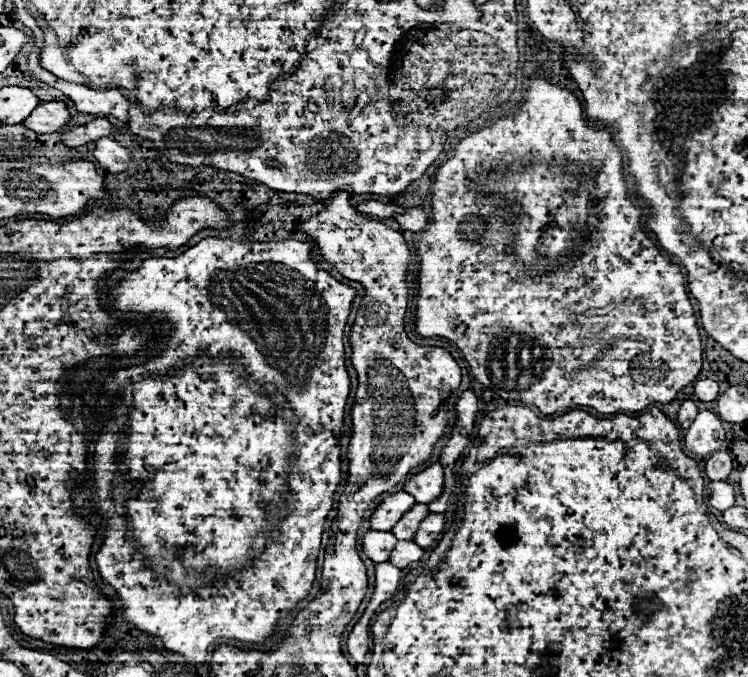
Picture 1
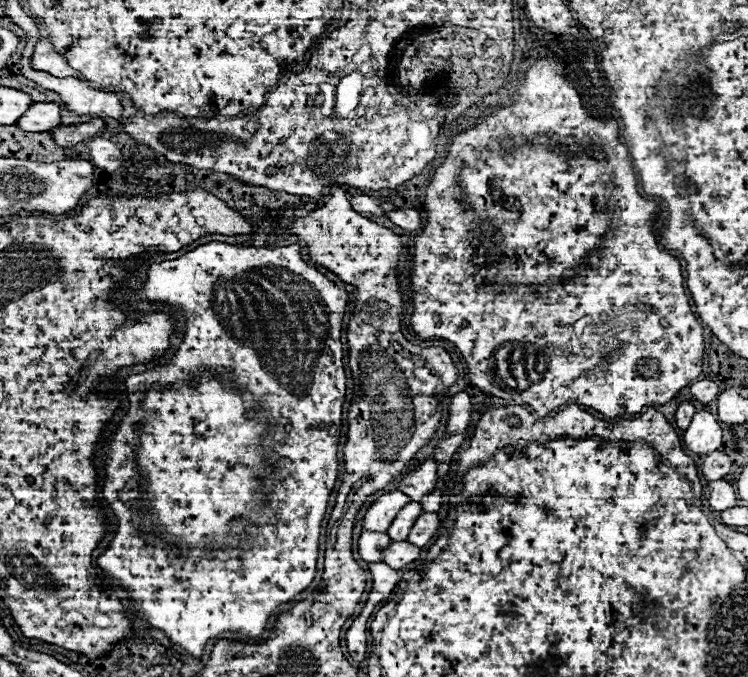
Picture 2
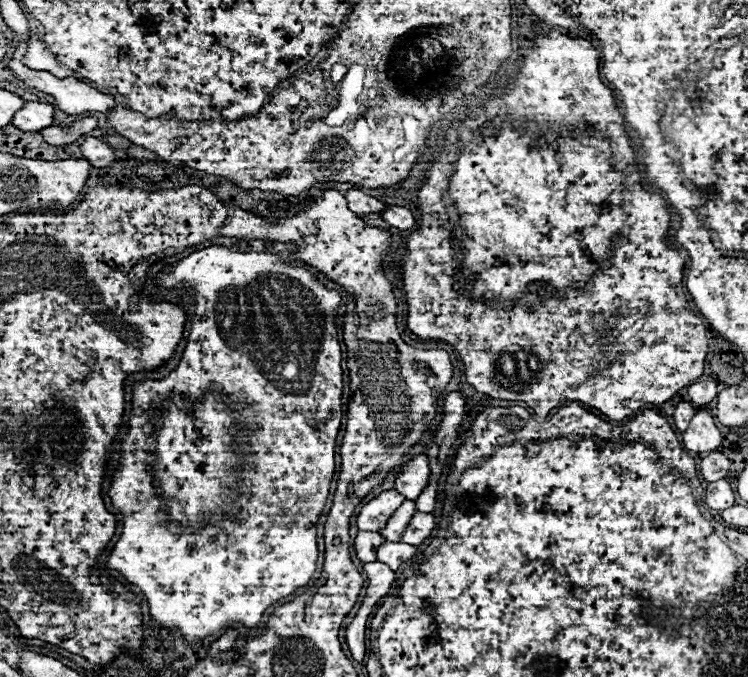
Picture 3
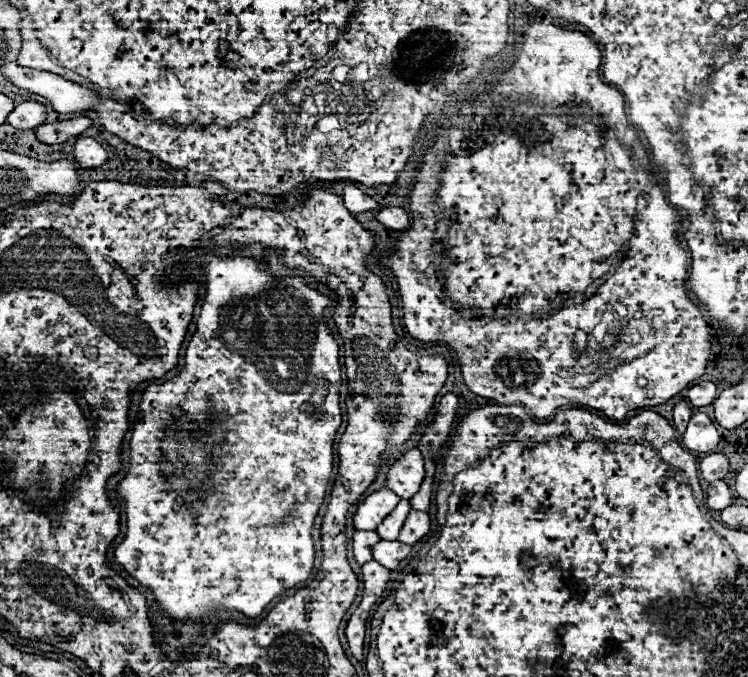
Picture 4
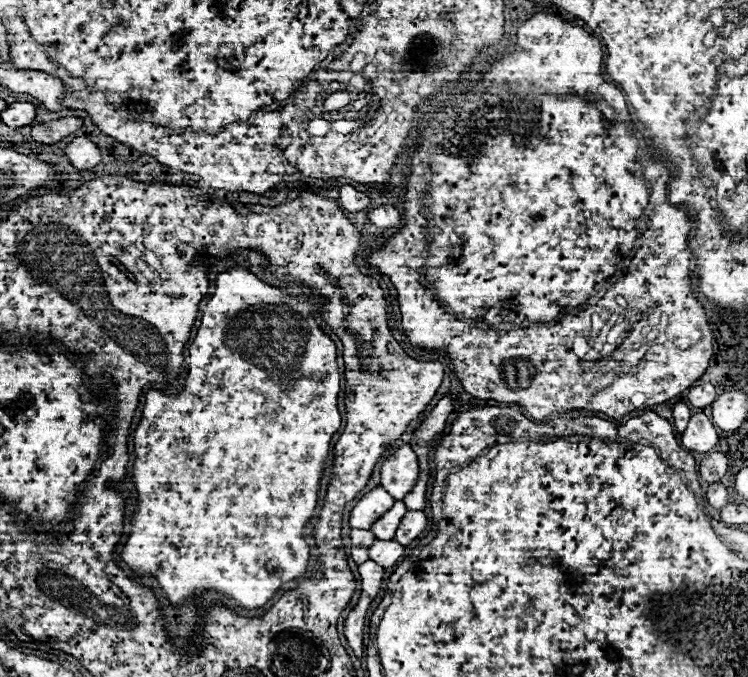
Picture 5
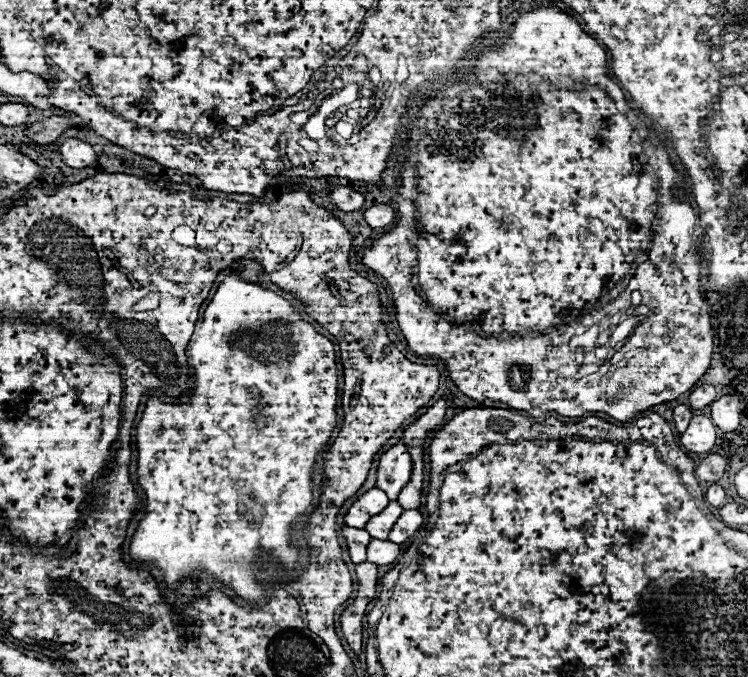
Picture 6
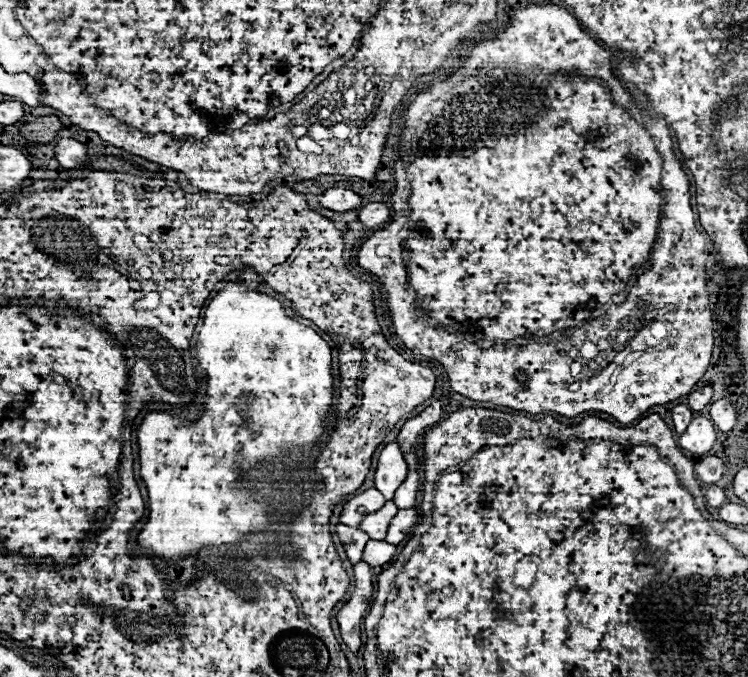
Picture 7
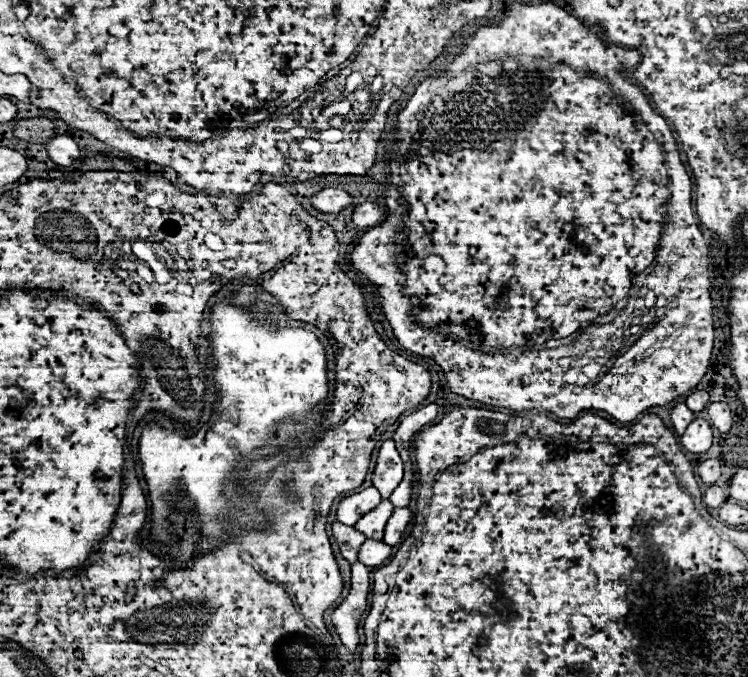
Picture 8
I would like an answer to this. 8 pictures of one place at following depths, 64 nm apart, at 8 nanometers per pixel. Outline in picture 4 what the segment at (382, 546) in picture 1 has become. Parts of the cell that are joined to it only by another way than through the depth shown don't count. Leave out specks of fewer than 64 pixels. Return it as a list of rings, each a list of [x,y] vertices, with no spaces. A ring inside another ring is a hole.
[[[354,532],[352,544],[354,544],[354,556],[358,564],[366,564],[372,560],[370,548],[380,542],[380,536],[376,532]]]

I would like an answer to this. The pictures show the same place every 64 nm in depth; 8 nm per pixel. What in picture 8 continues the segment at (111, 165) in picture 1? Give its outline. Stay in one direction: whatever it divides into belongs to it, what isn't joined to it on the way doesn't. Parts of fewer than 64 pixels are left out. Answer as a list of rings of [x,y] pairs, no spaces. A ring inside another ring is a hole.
[[[54,136],[46,144],[50,158],[60,166],[72,166],[76,158],[80,158],[80,146],[70,136]]]

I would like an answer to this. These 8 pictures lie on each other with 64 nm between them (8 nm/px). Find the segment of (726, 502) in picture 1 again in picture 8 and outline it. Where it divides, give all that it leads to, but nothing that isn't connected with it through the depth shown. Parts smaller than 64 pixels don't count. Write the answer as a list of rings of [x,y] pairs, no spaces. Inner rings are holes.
[[[712,484],[712,486],[704,492],[704,500],[706,500],[706,504],[708,504],[710,508],[720,508],[720,506],[726,502],[726,492],[724,492],[724,488]]]

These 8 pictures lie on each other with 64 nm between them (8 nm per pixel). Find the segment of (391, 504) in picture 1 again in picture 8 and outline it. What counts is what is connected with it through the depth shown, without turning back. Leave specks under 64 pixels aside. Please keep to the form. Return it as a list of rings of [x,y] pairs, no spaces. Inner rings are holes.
[[[366,488],[362,492],[356,492],[348,498],[344,498],[338,506],[338,522],[346,526],[354,526],[364,514],[374,510],[382,502],[382,496],[376,492],[376,488]]]

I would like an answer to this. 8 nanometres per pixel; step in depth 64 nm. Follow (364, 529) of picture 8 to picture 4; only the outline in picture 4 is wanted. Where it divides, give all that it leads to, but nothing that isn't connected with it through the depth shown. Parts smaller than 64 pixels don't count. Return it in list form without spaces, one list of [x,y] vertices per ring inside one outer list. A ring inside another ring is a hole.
[[[402,500],[396,508],[394,508],[394,512],[390,514],[390,518],[386,518],[384,520],[384,524],[376,530],[378,534],[380,534],[380,538],[388,538],[388,540],[396,540],[398,538],[398,534],[400,534],[400,530],[402,530],[402,526],[404,526],[404,522],[406,522],[406,518],[408,518],[408,514],[410,514],[410,502],[408,500]]]

